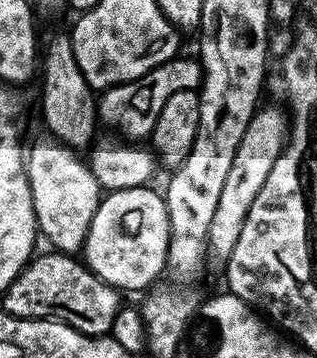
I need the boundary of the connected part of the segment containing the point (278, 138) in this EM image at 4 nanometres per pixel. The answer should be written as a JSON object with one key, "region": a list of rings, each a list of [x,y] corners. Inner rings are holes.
{"region":[[[266,106],[254,111],[252,120],[240,140],[240,148],[236,148],[236,156],[232,156],[232,168],[228,168],[228,177],[224,180],[224,189],[220,192],[220,204],[216,204],[216,212],[212,215],[208,250],[219,260],[229,258],[232,248],[236,248],[236,240],[240,240],[240,228],[244,228],[244,220],[248,216],[248,208],[252,208],[252,200],[256,192],[264,186],[268,172],[272,172],[272,164],[280,156],[286,146],[288,137],[288,114],[278,106]]]}

